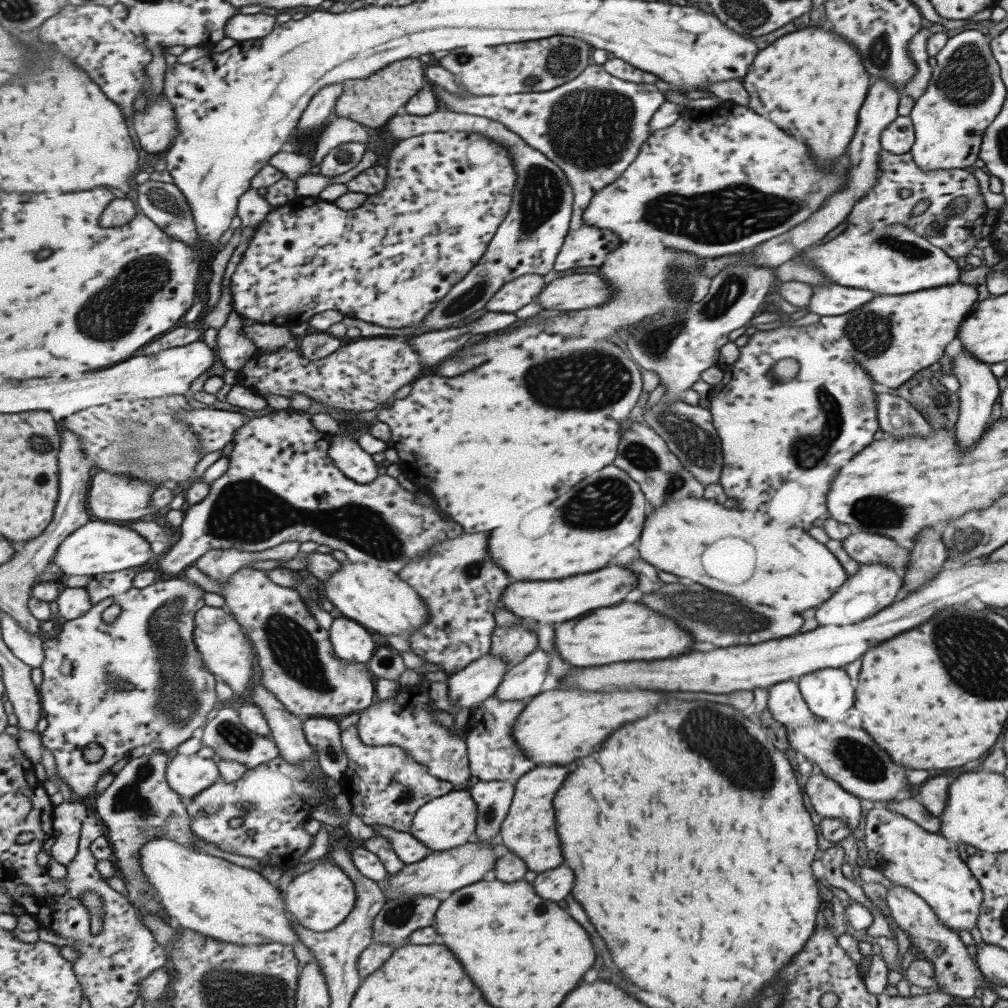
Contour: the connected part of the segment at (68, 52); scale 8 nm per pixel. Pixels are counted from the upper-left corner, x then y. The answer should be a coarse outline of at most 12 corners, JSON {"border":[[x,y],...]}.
{"border":[[68,5],[41,40],[71,58],[123,106],[153,60],[128,8]]}

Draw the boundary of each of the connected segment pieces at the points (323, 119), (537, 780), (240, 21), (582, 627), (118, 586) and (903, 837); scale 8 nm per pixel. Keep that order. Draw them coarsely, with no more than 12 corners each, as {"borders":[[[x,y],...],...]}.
{"borders":[[[344,83],[314,96],[295,130],[296,151],[316,148]],[[575,764],[515,780],[499,839],[533,872],[565,862],[553,800]],[[237,14],[225,37],[236,42],[269,36],[278,25],[267,14]],[[641,602],[559,625],[565,662],[595,667],[689,650],[671,620]],[[133,569],[92,575],[93,605],[132,590]],[[874,805],[865,860],[970,932],[982,899],[955,844]]]}

